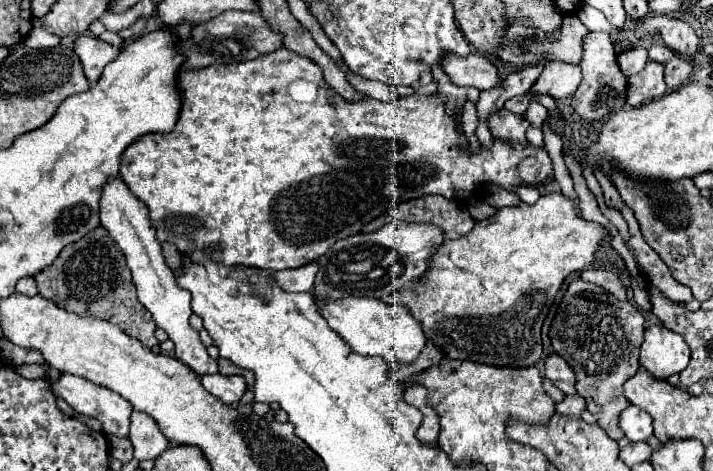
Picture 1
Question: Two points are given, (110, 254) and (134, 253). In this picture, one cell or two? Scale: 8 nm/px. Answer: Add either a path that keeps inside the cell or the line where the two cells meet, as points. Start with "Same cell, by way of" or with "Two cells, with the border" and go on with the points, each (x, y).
Two cells, with the border (100, 226), (103, 226), (109, 232), (111, 239), (121, 248), (123, 255), (125, 255), (127, 267), (129, 267), (132, 273), (136, 293)

